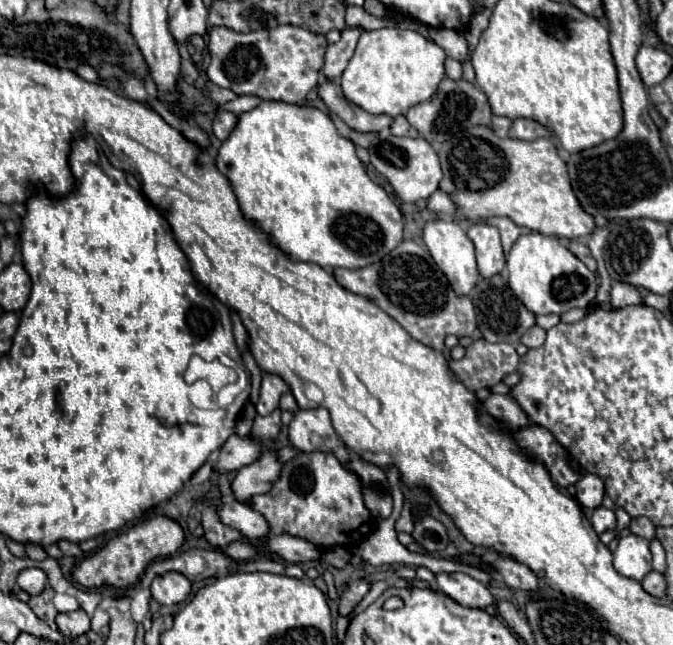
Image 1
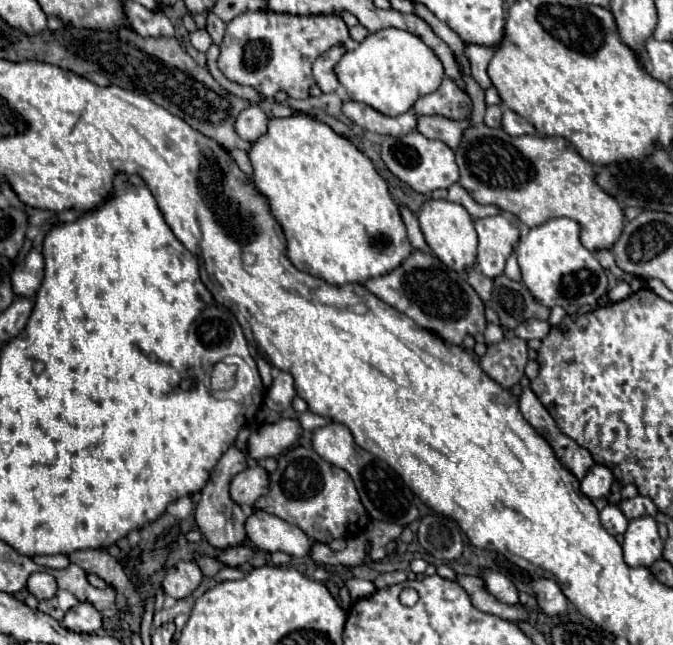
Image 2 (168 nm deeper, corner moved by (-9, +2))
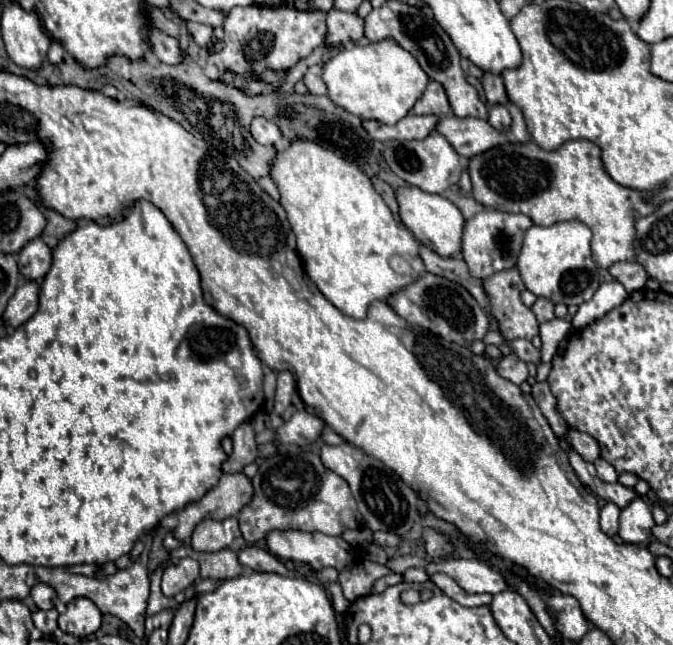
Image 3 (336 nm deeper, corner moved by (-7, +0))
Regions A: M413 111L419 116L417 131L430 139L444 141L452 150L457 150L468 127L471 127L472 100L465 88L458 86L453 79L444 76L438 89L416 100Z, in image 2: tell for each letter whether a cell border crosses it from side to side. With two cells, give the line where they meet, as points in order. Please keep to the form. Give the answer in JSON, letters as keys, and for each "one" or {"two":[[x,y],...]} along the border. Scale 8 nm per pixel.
{"A":{"two":[[419,116],[441,115],[451,119],[470,118]]}}

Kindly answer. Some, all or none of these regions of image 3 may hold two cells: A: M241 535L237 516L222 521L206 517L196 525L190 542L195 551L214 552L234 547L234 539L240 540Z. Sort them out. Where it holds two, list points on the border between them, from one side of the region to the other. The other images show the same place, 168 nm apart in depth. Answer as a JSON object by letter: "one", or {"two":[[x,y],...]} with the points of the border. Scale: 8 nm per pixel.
{"A":"one"}

